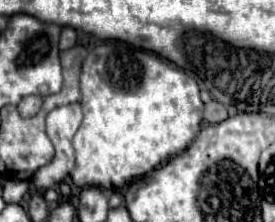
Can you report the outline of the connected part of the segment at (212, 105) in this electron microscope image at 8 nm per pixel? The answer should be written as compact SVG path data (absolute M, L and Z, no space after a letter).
M210 101L204 109L204 119L208 123L222 123L224 119L228 119L228 109L226 105L218 103L218 101Z

